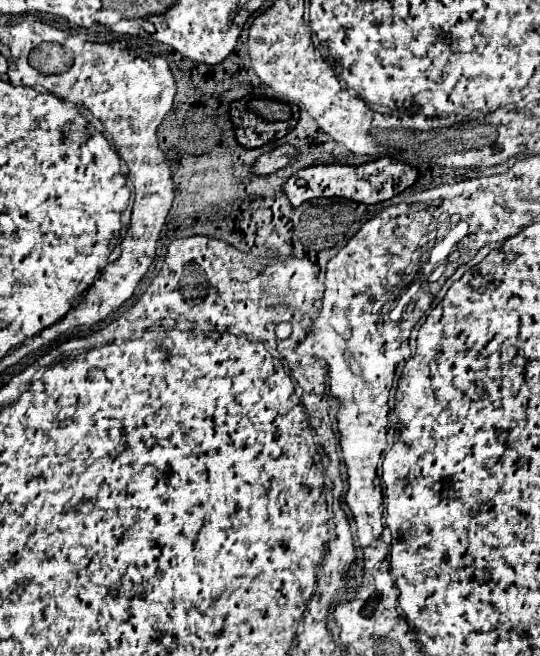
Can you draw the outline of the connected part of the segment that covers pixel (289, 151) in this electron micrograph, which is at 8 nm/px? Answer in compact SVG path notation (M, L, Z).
M280 145L280 147L260 155L252 163L252 171L254 171L254 175L270 175L276 169L284 167L290 161L290 155L294 155L294 149L290 145Z

